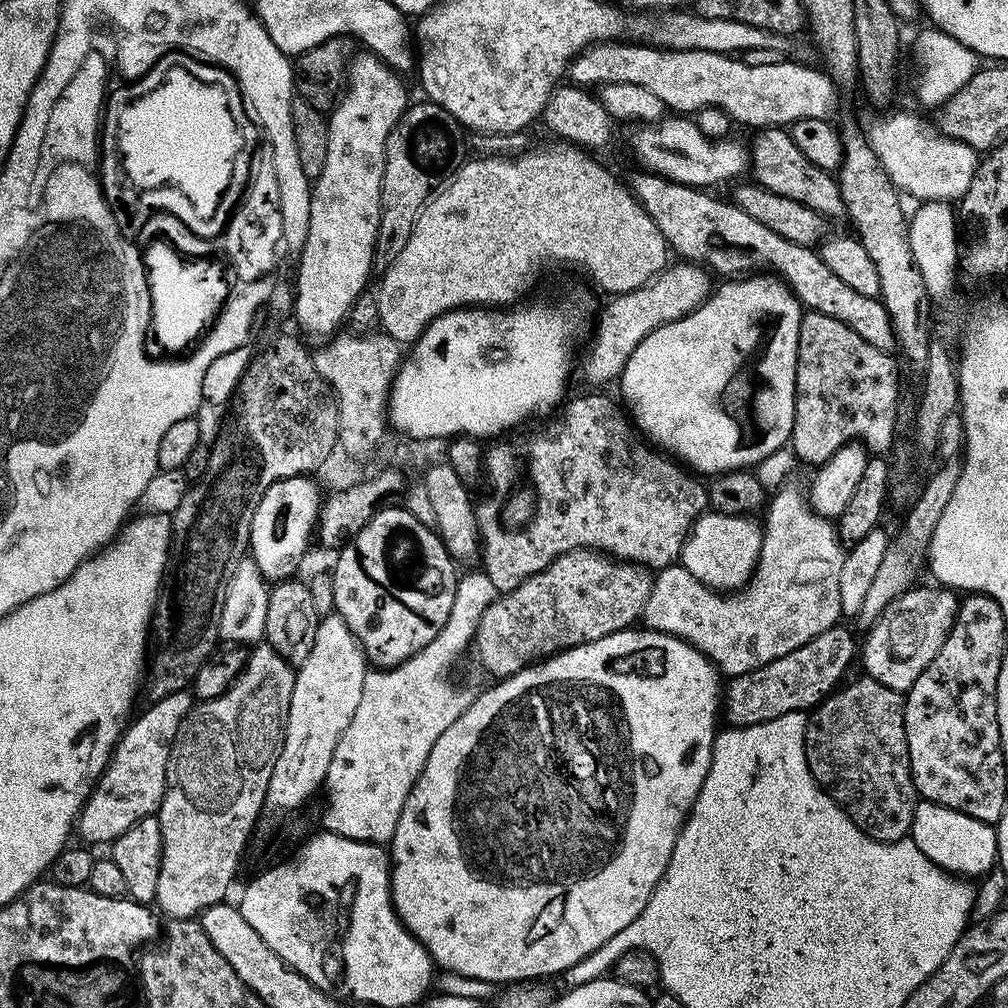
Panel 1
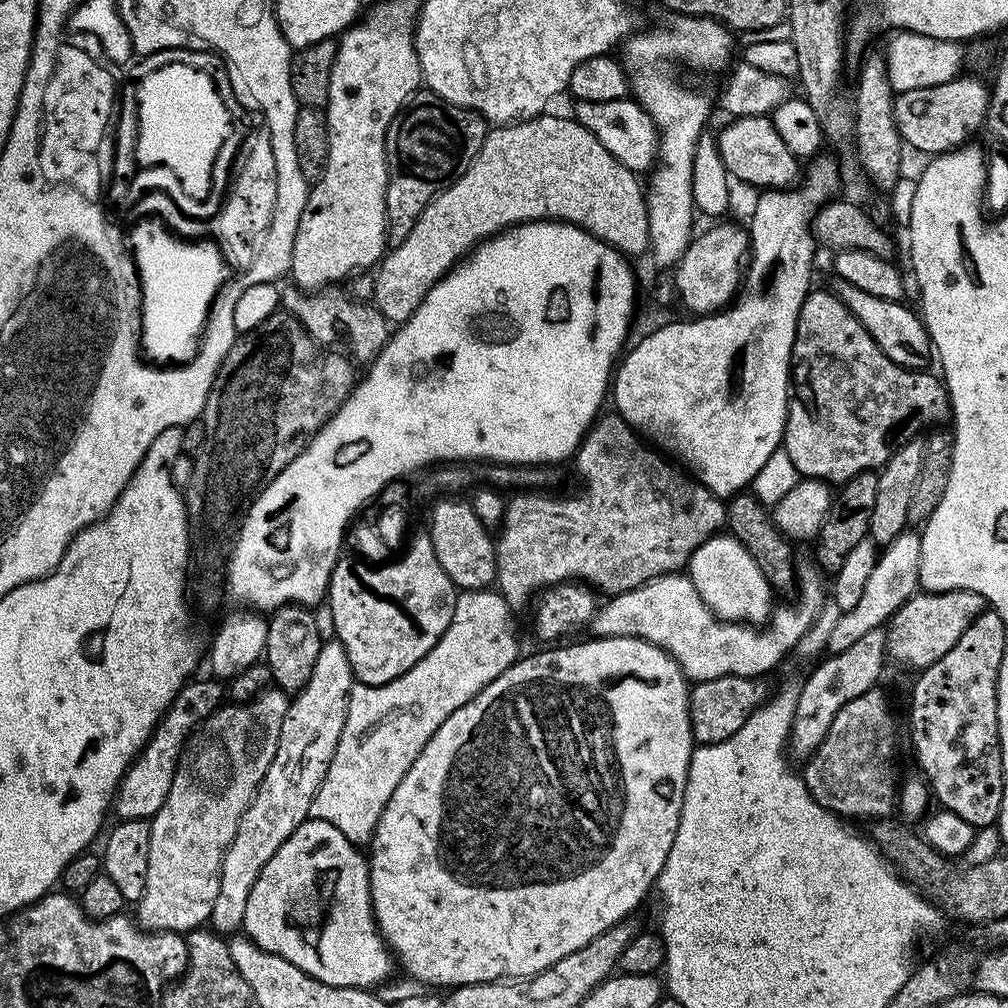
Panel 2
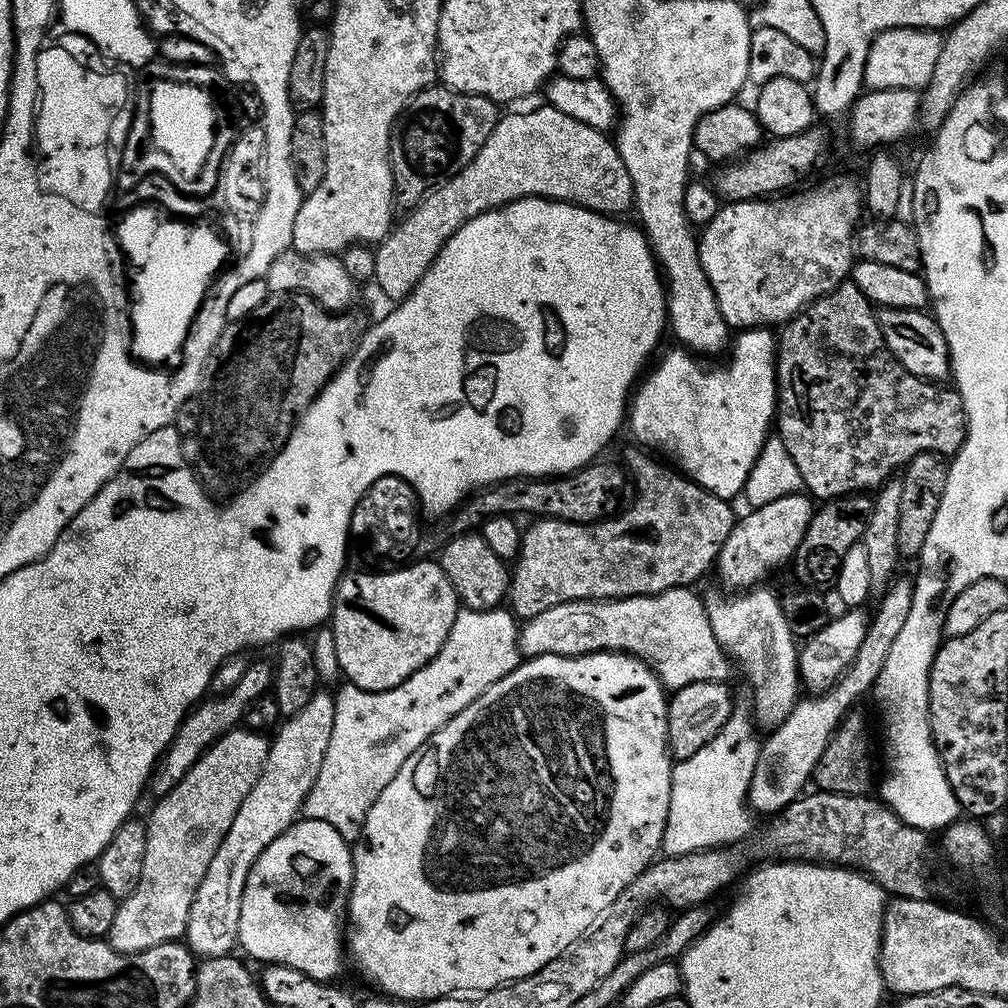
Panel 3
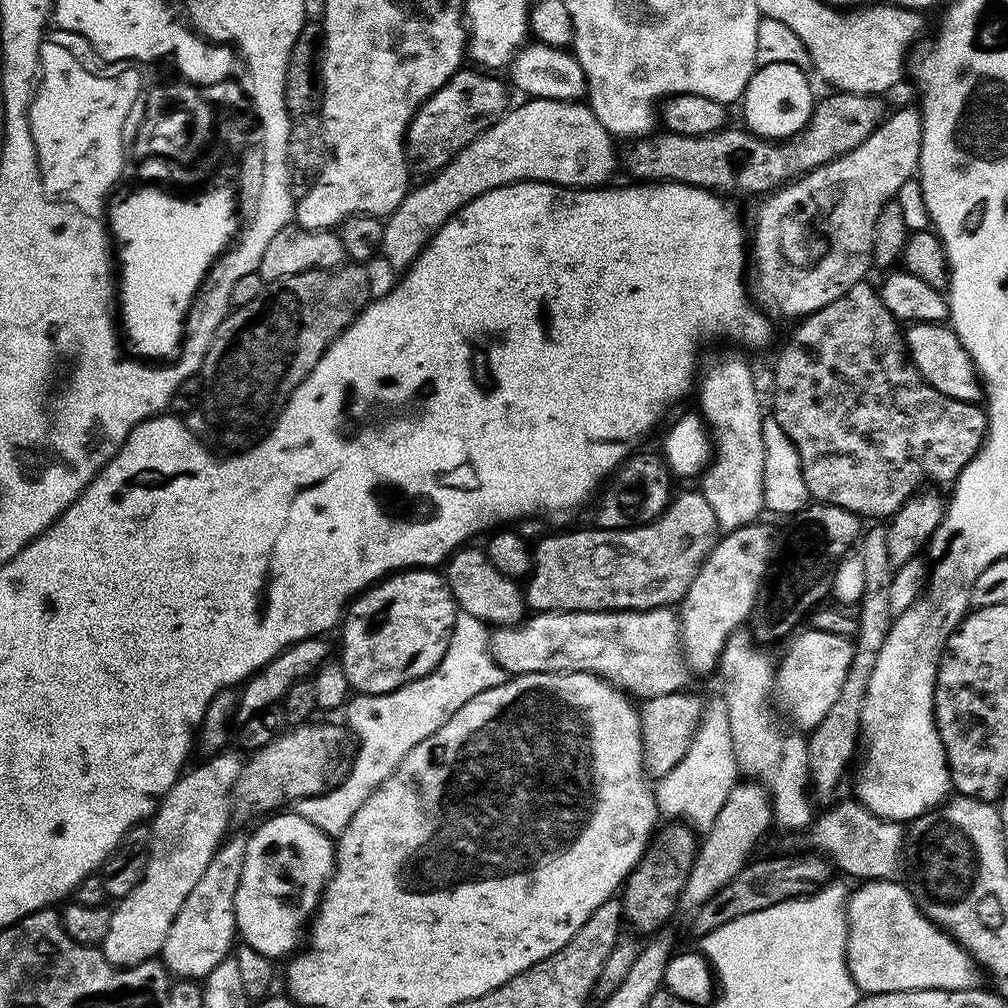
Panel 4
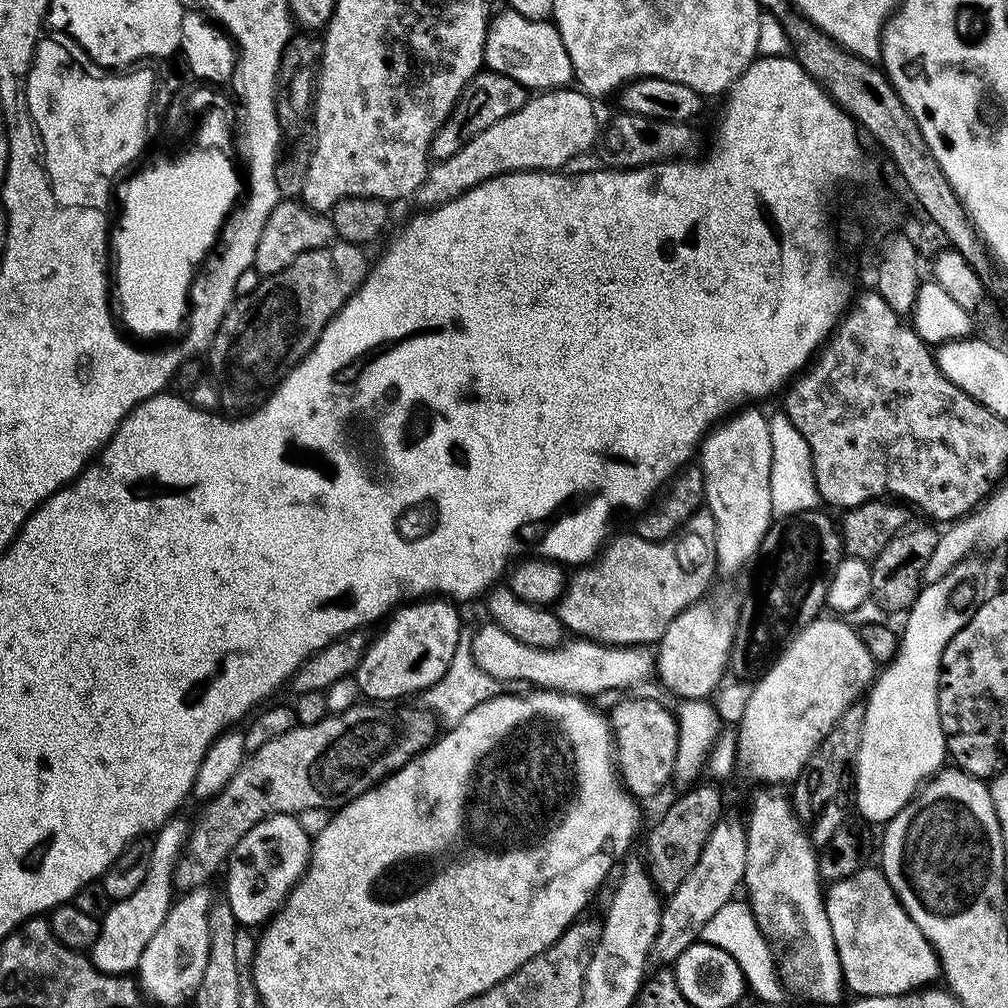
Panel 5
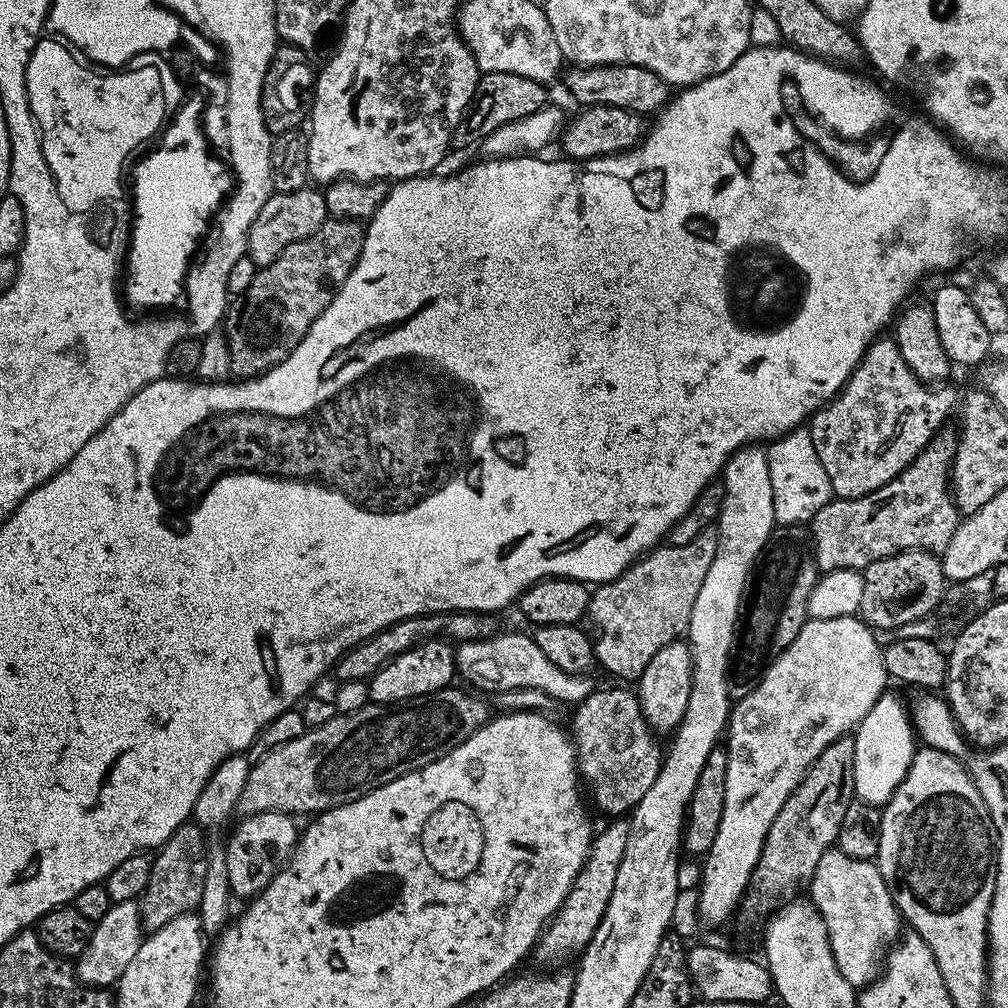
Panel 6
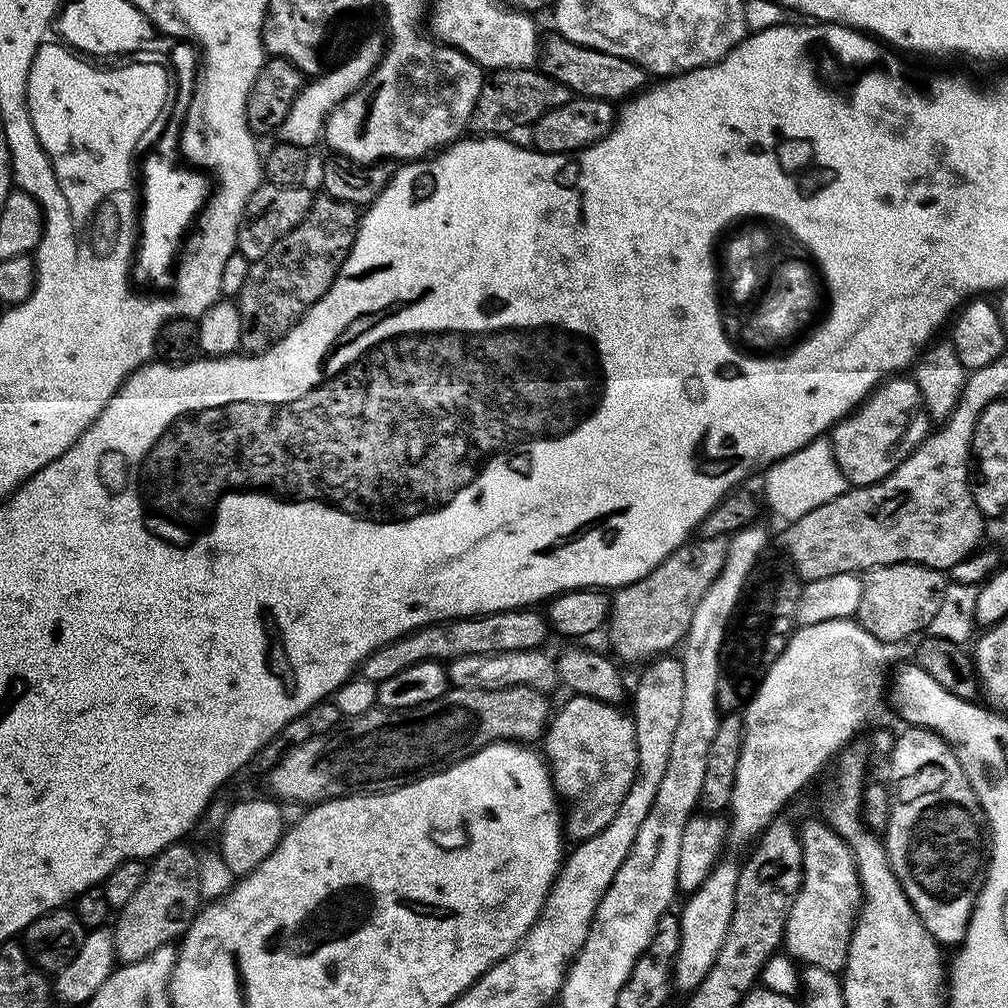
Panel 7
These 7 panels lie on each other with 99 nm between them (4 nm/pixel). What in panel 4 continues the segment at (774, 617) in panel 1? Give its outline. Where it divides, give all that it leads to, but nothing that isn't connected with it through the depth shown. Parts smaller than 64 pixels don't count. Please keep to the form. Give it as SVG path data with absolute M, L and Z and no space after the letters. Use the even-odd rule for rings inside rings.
M671 607L645 612L542 612L511 628L497 627L491 633L492 656L512 676L535 672L592 672L641 701L681 691L690 677L684 645L680 643L680 622Z

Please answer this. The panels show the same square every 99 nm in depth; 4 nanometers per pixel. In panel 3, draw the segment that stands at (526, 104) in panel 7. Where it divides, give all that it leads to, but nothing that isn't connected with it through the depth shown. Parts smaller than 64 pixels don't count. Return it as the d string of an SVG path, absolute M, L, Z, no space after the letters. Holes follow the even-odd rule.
M429 86L408 102L392 127L388 157L392 167L392 191L397 205L411 210L433 188L457 176L482 150L490 130L502 115L496 101L469 92L453 92L447 86Z

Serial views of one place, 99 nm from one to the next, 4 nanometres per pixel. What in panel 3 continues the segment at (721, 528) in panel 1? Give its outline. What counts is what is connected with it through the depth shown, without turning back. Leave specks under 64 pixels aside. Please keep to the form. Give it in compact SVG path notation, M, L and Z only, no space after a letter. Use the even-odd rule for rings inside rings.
M756 586L739 594L724 594L728 596L707 597L706 607L708 621L714 630L714 638L724 647L733 661L744 664L744 672L752 683L752 696L756 699L754 720L757 725L773 730L790 714L802 692L802 681L798 675L798 640L793 636L790 626L786 626L786 618L782 614L777 593L772 593L768 586Z

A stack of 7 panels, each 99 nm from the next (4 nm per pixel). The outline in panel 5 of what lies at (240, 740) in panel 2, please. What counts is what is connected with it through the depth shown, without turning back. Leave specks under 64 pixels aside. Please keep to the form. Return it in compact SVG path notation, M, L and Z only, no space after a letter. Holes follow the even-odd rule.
M181 818L168 820L155 833L152 840L152 857L150 870L146 870L146 879L142 886L130 894L130 898L115 901L100 920L98 942L90 950L93 966L112 976L122 976L136 972L138 962L142 958L142 950L150 943L150 938L158 934L158 926L166 918L174 903L172 875L180 853L184 851L184 843L188 840L189 821Z

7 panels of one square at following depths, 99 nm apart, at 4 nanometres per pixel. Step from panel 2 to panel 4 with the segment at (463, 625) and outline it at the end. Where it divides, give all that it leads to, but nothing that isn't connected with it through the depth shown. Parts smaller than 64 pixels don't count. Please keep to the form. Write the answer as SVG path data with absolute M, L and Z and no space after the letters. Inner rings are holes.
M457 611L446 654L435 670L393 692L377 696L356 694L349 699L346 724L358 745L352 771L337 788L320 796L295 801L295 812L306 818L310 826L318 826L318 830L328 836L339 838L350 818L358 814L358 806L362 806L362 802L366 802L366 798L370 798L370 794L374 794L374 790L382 786L390 774L394 774L402 758L406 758L406 754L410 754L418 742L430 738L430 734L434 734L454 713L462 710L470 698L482 694L482 690L502 686L508 679L509 673L492 656L489 625L470 614Z

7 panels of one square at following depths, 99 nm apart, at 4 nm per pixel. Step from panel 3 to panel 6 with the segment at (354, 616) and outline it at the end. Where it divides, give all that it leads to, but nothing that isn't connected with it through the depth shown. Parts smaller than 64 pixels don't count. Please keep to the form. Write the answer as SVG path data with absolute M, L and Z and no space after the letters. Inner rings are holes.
M443 638L421 640L419 644L382 666L382 670L375 672L368 680L368 699L374 704L401 704L419 696L431 696L433 692L449 687L456 675L453 645Z

